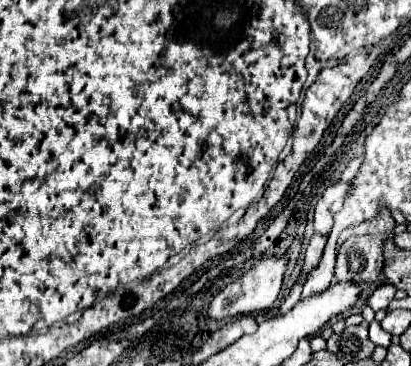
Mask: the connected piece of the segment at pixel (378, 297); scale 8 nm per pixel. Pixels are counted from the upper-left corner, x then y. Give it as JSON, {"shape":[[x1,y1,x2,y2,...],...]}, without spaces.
{"shape":[[383,283,383,285,379,285,375,291,373,291,373,295,369,297,369,305,371,305,371,309,373,311,379,311,379,309,387,309,387,305,393,301,393,297,395,297,395,287,393,285,389,285,389,283]]}

